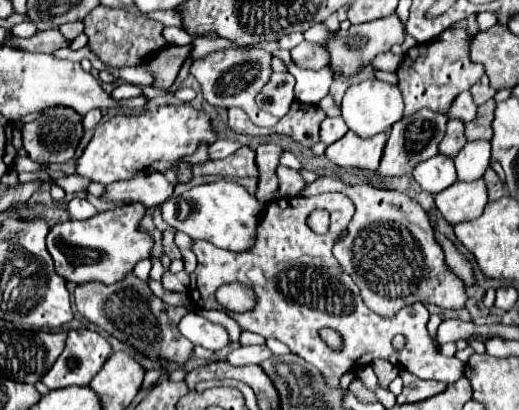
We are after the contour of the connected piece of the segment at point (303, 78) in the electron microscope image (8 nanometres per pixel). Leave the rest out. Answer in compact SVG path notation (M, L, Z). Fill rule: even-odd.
M279 49L272 55L280 58L286 64L288 72L294 74L294 78L296 78L296 100L308 102L308 104L318 104L328 94L328 88L332 84L332 70L330 68L302 70L293 63L290 52L284 49Z

